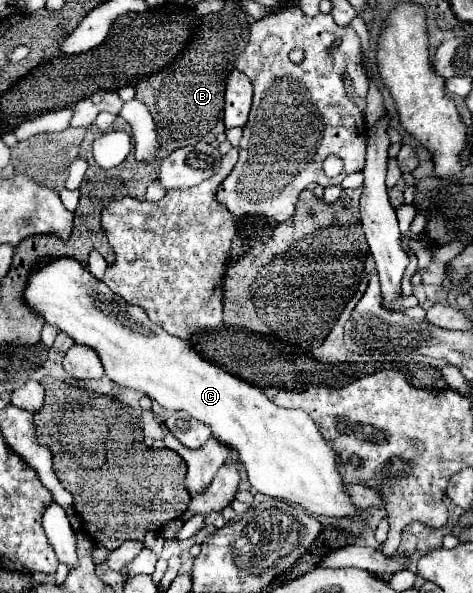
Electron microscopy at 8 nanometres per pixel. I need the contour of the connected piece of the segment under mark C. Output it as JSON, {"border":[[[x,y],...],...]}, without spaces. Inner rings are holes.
{"border":[[[62,257],[32,269],[28,277],[28,285],[24,289],[24,299],[28,307],[32,307],[36,313],[40,313],[46,319],[46,323],[56,325],[62,333],[70,335],[76,343],[90,345],[102,359],[104,371],[114,383],[146,393],[164,409],[170,411],[184,409],[192,417],[198,417],[198,421],[210,425],[212,435],[220,437],[220,441],[224,441],[238,453],[240,463],[248,471],[248,481],[258,493],[300,505],[312,515],[346,517],[346,519],[358,517],[360,509],[356,509],[356,505],[352,503],[352,497],[342,481],[342,475],[338,473],[336,453],[332,451],[332,447],[322,437],[316,423],[306,411],[278,407],[262,393],[262,389],[248,385],[246,381],[240,381],[238,377],[232,377],[224,369],[204,361],[186,341],[154,325],[140,307],[120,301],[120,297],[116,297],[116,293],[112,293],[106,283],[94,279],[94,275],[76,259]]]}

